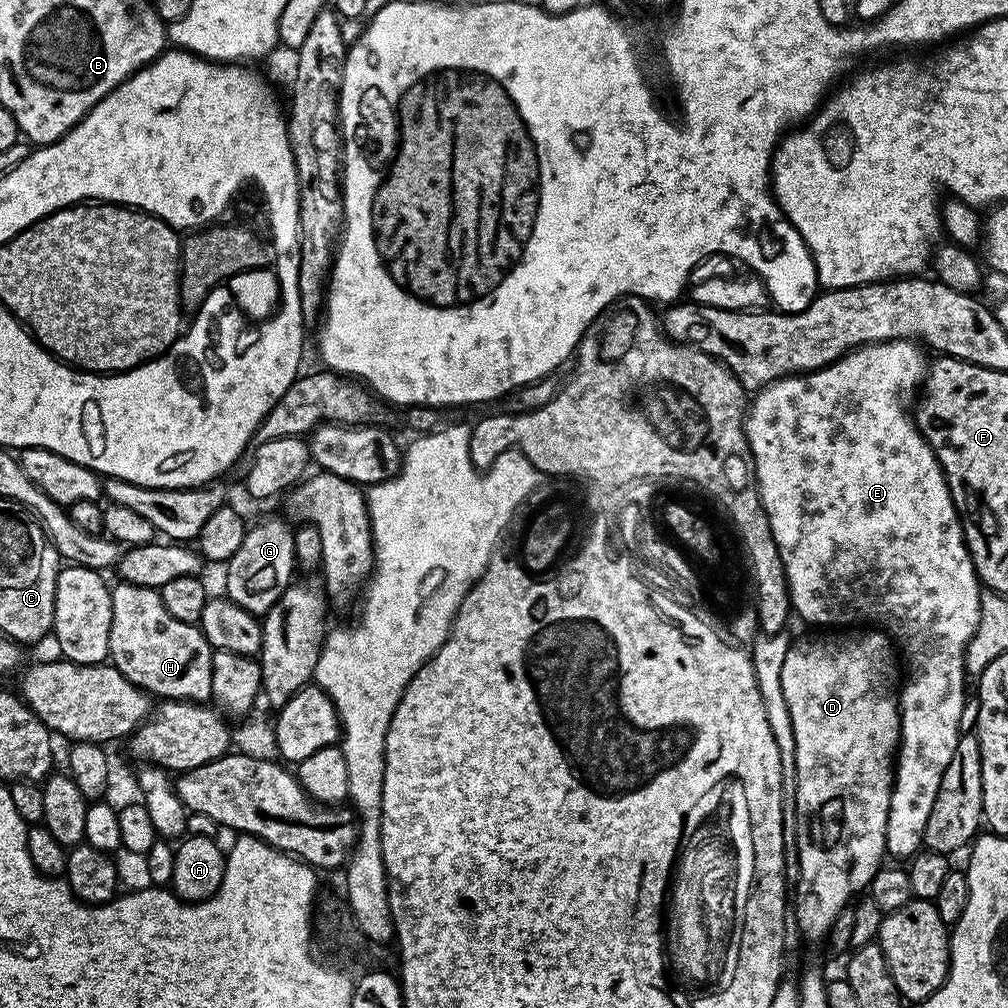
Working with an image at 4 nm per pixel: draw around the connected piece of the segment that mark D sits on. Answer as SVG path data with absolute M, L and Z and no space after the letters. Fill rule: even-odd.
M840 630L835 634L824 634L821 640L795 640L789 643L786 650L786 662L782 666L782 694L786 697L786 706L790 710L790 722L794 726L794 754L796 755L796 833L798 834L798 878L794 882L796 888L796 908L794 908L794 915L798 918L798 930L801 937L805 941L820 940L822 941L829 935L829 932L835 926L835 919L838 914L842 914L844 908L849 907L851 896L859 897L860 891L867 889L871 885L872 879L876 871L882 867L886 860L886 818L890 810L890 798L892 797L892 781L894 779L894 761L898 756L898 749L900 747L900 693L898 691L902 683L902 668L898 663L898 652L894 647L894 641L891 636L879 630Z

